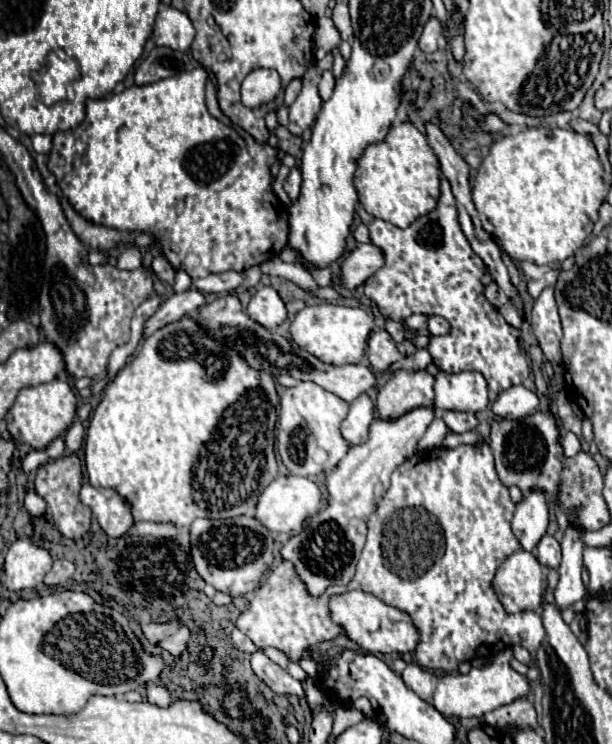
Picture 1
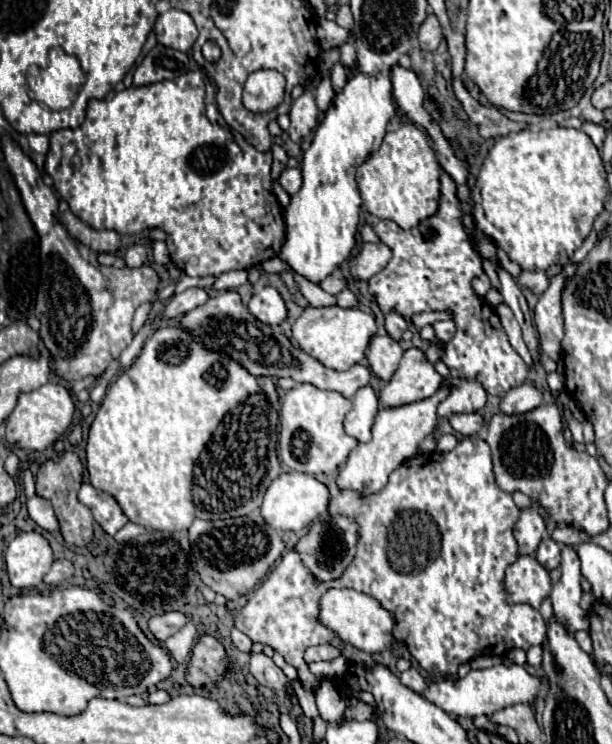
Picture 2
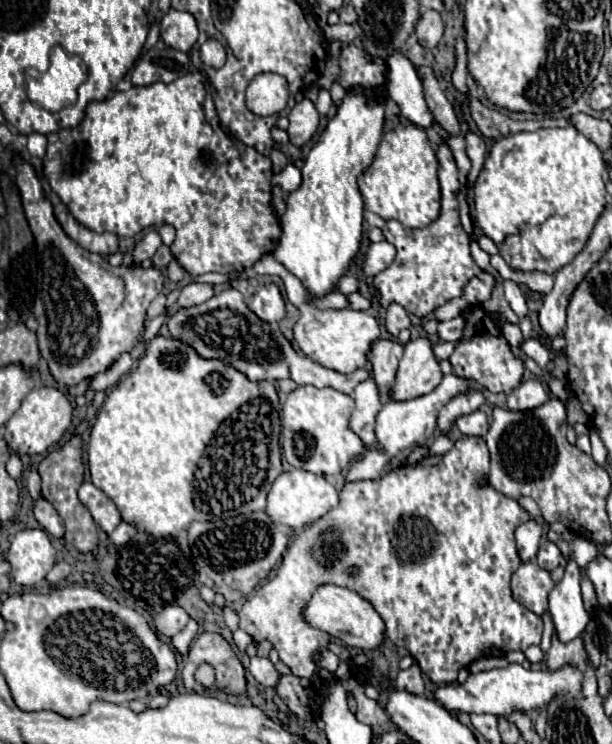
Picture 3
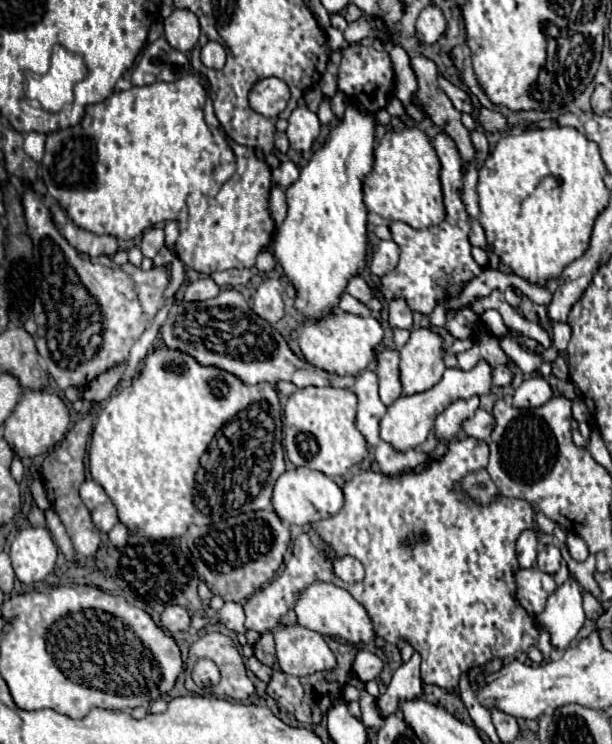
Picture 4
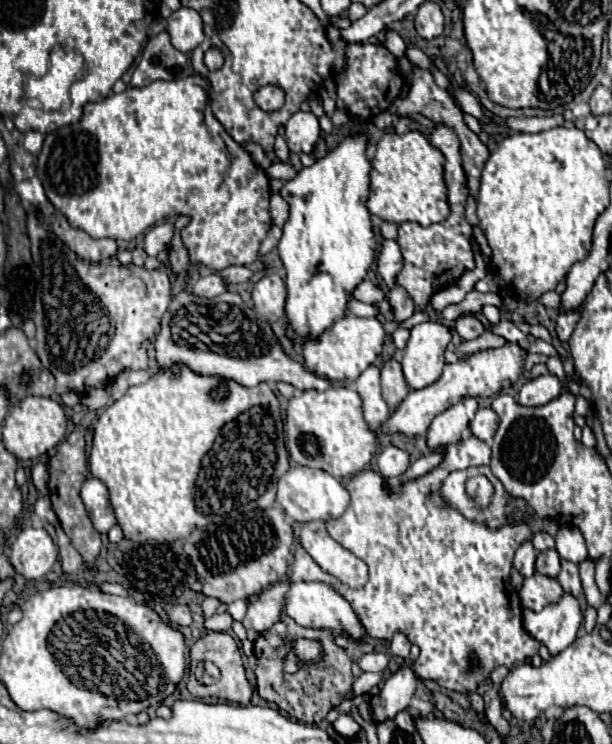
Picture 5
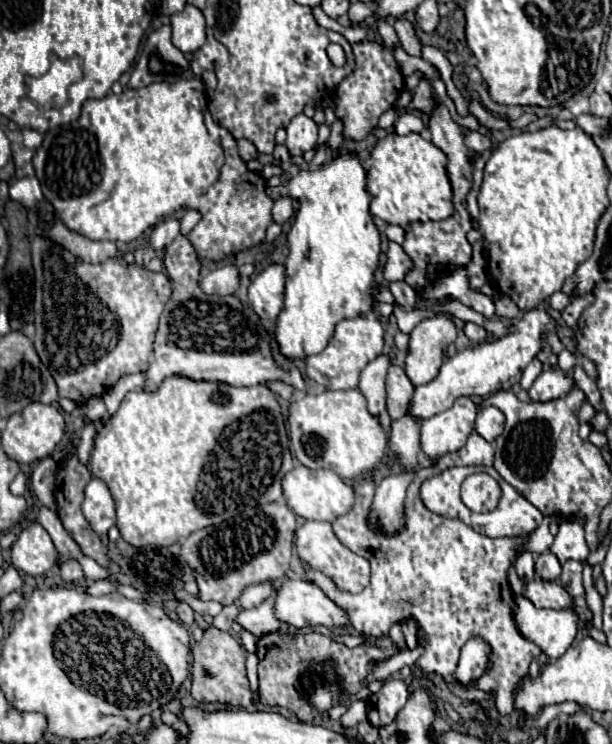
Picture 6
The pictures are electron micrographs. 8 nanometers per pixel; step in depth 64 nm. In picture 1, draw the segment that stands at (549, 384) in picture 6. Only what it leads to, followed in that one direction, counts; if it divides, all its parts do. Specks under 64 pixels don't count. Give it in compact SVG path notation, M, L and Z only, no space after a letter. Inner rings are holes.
M512 386L508 390L504 390L496 402L492 404L492 412L498 418L508 418L508 420L520 420L528 414L536 412L538 406L538 396L534 392L530 392L524 386Z

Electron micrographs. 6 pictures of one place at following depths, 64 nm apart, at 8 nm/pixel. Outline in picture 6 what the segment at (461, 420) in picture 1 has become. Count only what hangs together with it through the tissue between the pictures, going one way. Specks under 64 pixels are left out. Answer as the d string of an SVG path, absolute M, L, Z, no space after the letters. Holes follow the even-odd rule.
M486 406L478 410L476 422L474 422L474 430L486 440L486 442L494 442L494 438L502 432L504 428L504 414L494 408L494 406Z

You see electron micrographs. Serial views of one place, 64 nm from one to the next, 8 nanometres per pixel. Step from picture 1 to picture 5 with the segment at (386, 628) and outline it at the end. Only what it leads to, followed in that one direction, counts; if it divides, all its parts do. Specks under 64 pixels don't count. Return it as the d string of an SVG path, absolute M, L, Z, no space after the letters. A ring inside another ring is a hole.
M298 582L290 586L290 592L284 600L284 612L296 620L298 626L304 628L324 628L340 636L348 636L352 640L362 640L366 634L364 626L360 626L360 618L352 610L352 604L332 590L332 586L324 586L322 582Z

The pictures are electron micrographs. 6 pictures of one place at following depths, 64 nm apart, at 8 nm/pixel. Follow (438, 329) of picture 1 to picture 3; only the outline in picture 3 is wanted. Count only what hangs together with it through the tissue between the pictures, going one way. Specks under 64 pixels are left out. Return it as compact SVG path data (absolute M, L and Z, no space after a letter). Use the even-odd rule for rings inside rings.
M456 316L456 318L448 320L448 322L438 324L438 336L444 342L456 342L462 336L462 328L464 328L464 318Z

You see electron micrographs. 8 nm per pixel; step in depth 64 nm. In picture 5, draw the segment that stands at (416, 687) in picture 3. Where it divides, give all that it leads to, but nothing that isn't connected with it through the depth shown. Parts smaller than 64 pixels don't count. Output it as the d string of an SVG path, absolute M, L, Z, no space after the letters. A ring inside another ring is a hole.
M412 646L412 652L408 660L384 682L380 694L370 698L370 708L374 714L376 722L384 722L388 718L394 718L398 712L406 710L410 706L410 700L416 692L416 672L414 672L414 662L418 658L420 650Z

